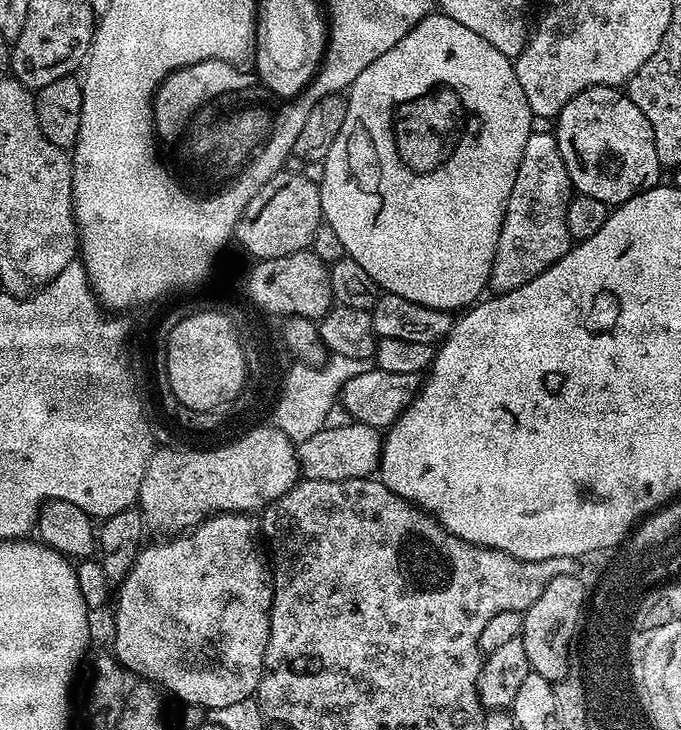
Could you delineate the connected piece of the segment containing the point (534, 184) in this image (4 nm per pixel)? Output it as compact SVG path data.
M533 130L526 138L526 150L522 150L522 162L518 166L518 178L514 178L514 190L510 190L510 202L506 202L506 214L498 238L498 250L492 273L488 279L491 291L509 292L530 278L538 278L542 270L554 266L572 247L574 241L566 226L568 203L572 201L572 179L562 162L558 142L551 131Z

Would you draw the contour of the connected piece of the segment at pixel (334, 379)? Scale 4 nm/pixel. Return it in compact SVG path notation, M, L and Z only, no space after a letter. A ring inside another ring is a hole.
M331 355L322 365L295 361L290 374L290 434L296 444L312 438L323 429L333 406L337 405L339 394L346 382L354 376L369 373L376 368L375 357L351 358Z

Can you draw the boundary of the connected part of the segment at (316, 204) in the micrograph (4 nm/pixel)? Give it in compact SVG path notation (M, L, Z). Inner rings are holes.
M283 170L273 174L250 198L236 223L234 240L249 257L256 260L286 258L286 254L311 249L312 239L324 219L320 185L310 182L304 173Z

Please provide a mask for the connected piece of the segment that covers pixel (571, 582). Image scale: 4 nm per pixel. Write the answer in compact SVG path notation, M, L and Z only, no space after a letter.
M579 575L559 576L554 578L538 594L538 598L524 612L524 631L522 639L526 646L526 658L528 667L533 672L542 674L542 678L559 682L566 678L570 667L568 655L574 650L574 644L570 641L572 628L576 625L576 615L580 608L581 597L586 593L586 586L579 580Z

